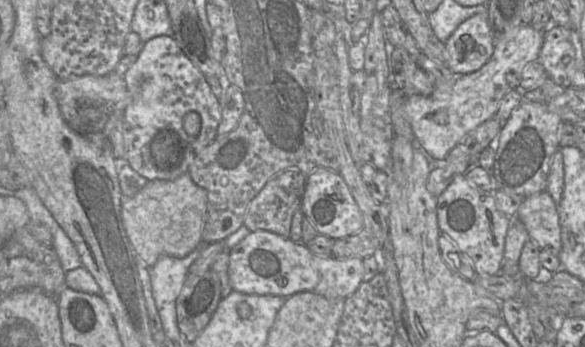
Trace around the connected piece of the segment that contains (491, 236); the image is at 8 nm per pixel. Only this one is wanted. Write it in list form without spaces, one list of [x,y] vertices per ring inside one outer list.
[[[457,175],[437,198],[437,221],[440,232],[446,233],[469,258],[476,274],[493,276],[500,273],[510,218],[497,209],[494,192],[478,190],[466,175]]]

